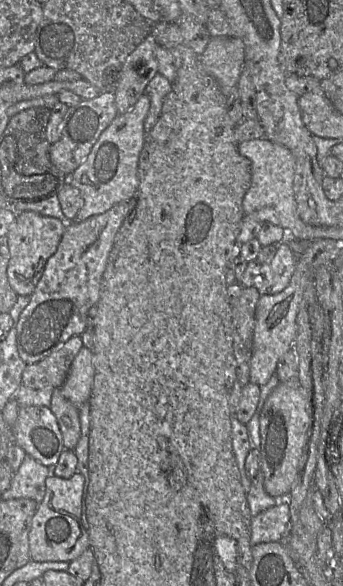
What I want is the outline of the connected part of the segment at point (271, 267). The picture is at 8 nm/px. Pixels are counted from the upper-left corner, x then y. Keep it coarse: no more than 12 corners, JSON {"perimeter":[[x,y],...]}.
{"perimeter":[[288,239],[277,245],[253,286],[261,295],[284,290],[296,269]]}

